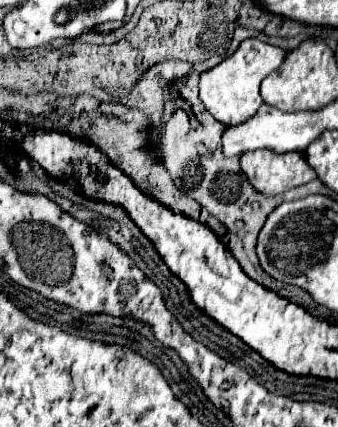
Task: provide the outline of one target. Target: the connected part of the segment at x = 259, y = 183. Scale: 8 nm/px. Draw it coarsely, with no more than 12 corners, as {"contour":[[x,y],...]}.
{"contour":[[256,149],[240,167],[268,197],[316,179],[298,151]]}

